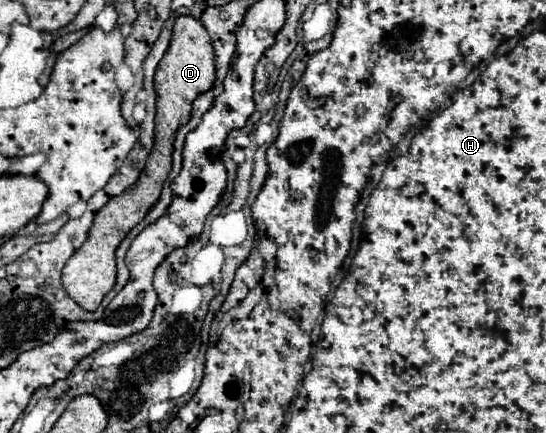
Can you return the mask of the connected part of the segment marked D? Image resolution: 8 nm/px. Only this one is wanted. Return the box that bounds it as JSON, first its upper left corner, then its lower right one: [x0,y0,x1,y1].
[62,17,216,311]

